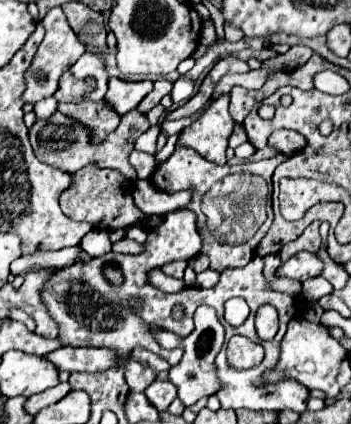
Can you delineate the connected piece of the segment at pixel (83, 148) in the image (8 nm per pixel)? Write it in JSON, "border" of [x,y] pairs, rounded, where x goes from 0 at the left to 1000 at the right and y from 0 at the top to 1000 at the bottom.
{"border":[[[382,255],[376,264],[348,274],[342,297],[325,311],[313,311],[291,335],[268,335],[239,292],[228,292],[222,283],[211,283],[199,274],[182,274],[177,264],[154,264],[142,278],[97,288],[97,297],[85,302],[85,340],[91,340],[108,377],[148,387],[160,396],[182,396],[188,406],[222,406],[228,396],[239,396],[251,387],[274,387],[279,396],[342,401],[365,425],[382,429],[387,401],[365,382],[365,363],[382,349],[382,330],[422,302],[427,302],[427,288],[422,288],[416,269],[393,264],[393,255]]]}

